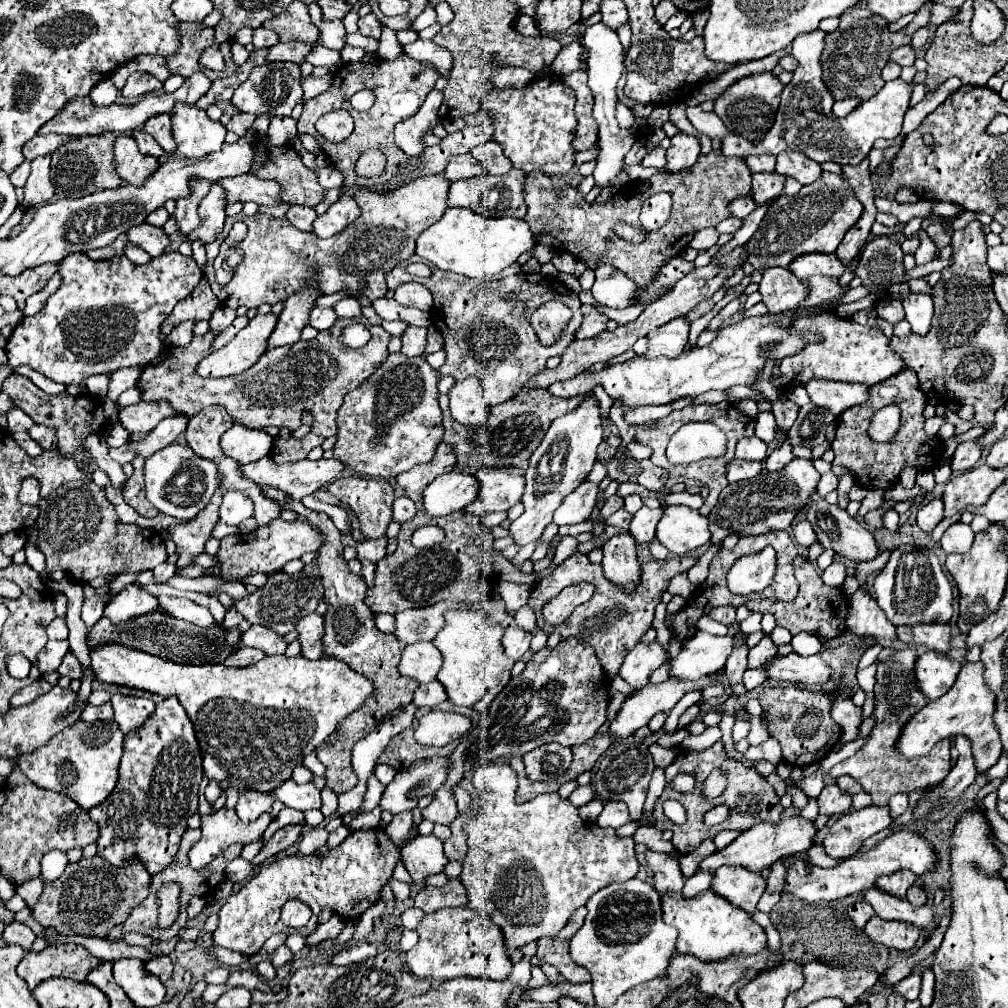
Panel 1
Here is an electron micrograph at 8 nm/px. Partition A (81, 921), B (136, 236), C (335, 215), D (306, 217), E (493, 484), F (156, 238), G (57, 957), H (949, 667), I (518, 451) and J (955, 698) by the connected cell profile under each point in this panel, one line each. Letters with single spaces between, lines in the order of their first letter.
A
B F
C
D
E
G
H
I
J

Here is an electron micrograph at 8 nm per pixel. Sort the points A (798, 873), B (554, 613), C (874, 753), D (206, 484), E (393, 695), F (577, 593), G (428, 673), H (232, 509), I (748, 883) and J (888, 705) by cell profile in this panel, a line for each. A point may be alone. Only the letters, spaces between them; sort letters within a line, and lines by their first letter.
A
B F
C J
D
E
G
H
I

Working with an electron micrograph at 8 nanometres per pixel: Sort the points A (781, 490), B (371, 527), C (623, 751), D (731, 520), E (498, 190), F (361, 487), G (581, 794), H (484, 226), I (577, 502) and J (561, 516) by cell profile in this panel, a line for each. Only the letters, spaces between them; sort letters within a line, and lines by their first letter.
A D
B F
C
E
G
H
I J

